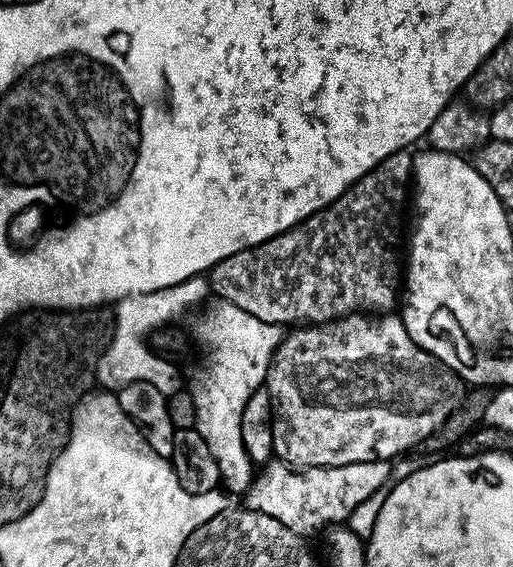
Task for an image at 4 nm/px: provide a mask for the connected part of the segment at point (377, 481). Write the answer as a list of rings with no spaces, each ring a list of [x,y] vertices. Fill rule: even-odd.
[[[271,460],[255,473],[254,482],[244,495],[244,506],[248,510],[264,512],[264,516],[272,516],[272,520],[280,520],[280,524],[300,535],[310,536],[313,530],[321,531],[331,524],[345,523],[356,504],[364,504],[368,496],[379,493],[391,481],[390,466],[389,461],[383,460],[291,468],[281,460]]]

